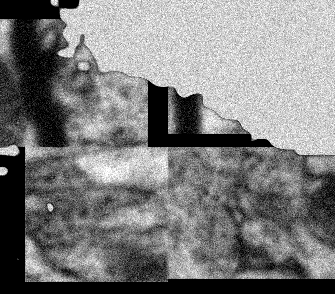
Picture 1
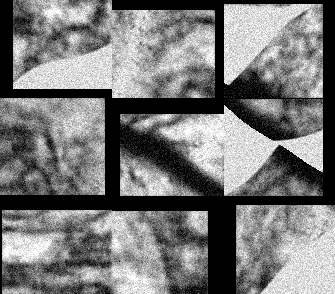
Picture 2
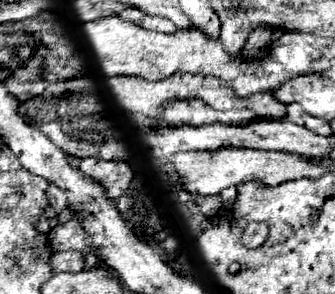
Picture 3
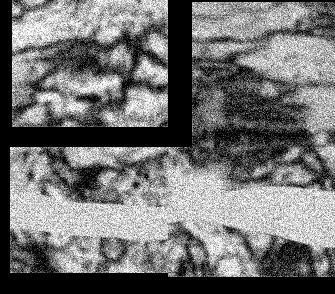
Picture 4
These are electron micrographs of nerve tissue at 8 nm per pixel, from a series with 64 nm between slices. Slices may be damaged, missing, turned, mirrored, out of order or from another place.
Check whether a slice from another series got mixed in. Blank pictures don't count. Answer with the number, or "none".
none

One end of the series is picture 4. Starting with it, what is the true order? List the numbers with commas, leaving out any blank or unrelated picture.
4, 3, 1, 2

